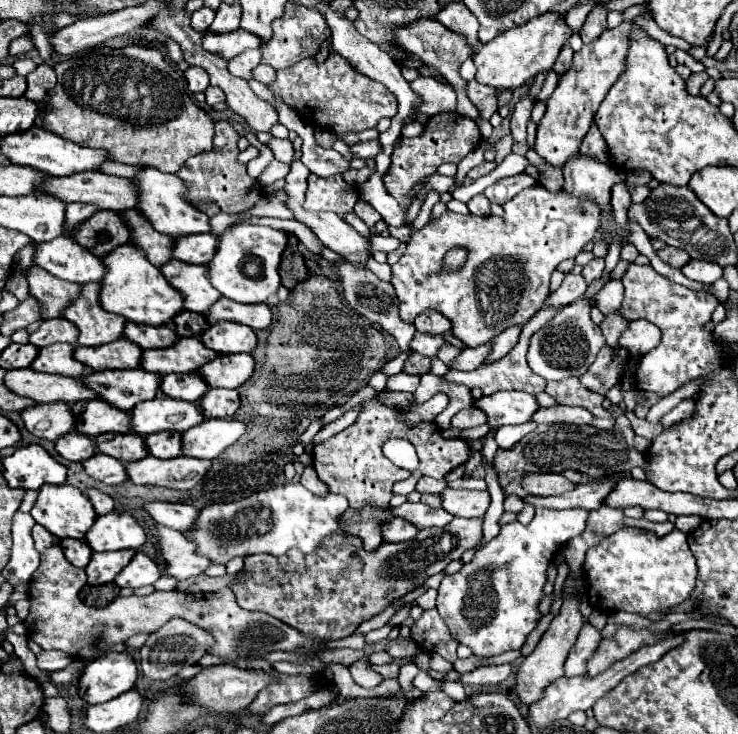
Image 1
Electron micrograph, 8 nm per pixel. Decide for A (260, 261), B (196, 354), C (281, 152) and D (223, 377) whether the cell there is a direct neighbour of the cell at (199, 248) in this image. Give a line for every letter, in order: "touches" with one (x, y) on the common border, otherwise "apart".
A: touches (214, 250)
B: apart
C: apart
D: apart

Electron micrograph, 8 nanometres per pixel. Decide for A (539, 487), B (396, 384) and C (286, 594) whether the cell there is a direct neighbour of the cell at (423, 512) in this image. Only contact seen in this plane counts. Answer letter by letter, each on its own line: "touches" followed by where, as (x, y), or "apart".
A: apart
B: apart
C: touches (436, 527)

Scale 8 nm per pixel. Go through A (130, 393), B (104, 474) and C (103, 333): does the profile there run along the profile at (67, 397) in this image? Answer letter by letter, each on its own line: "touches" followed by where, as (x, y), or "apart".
A: touches (88, 388)
B: apart
C: apart

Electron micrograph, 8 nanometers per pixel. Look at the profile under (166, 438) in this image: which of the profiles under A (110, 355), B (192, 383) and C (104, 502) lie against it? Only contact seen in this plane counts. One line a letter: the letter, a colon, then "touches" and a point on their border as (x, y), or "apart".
A: apart
B: apart
C: apart

